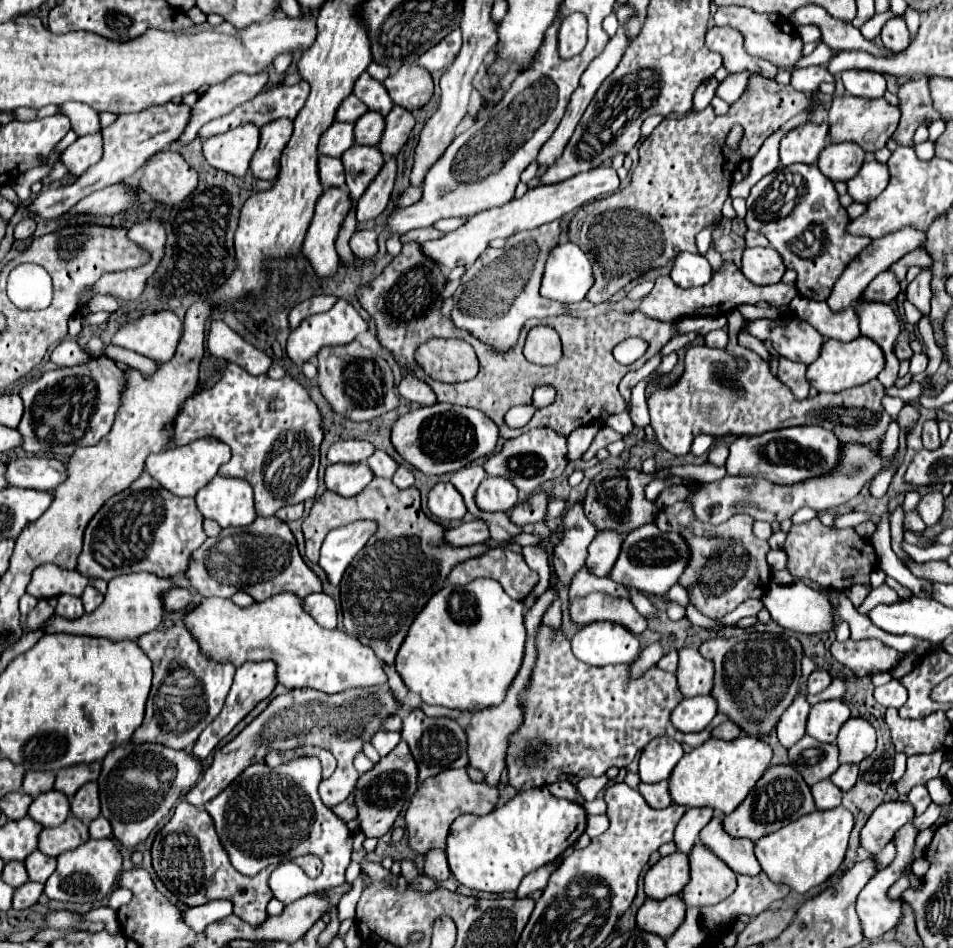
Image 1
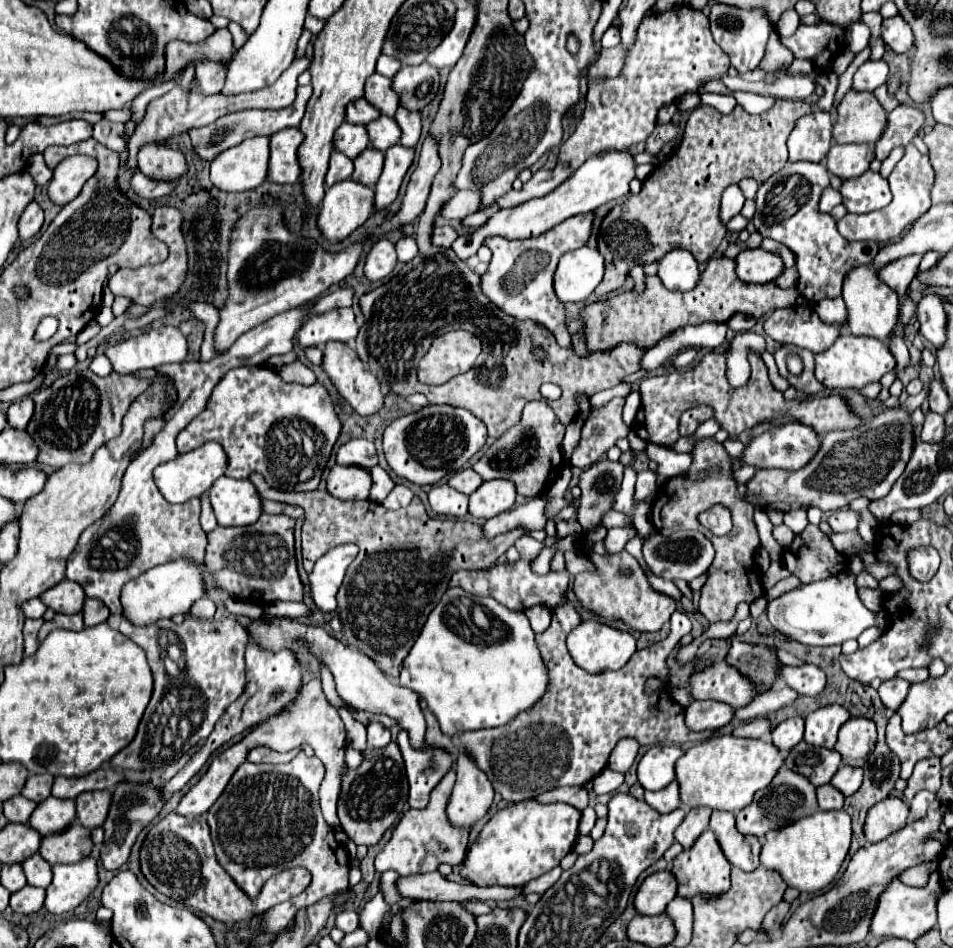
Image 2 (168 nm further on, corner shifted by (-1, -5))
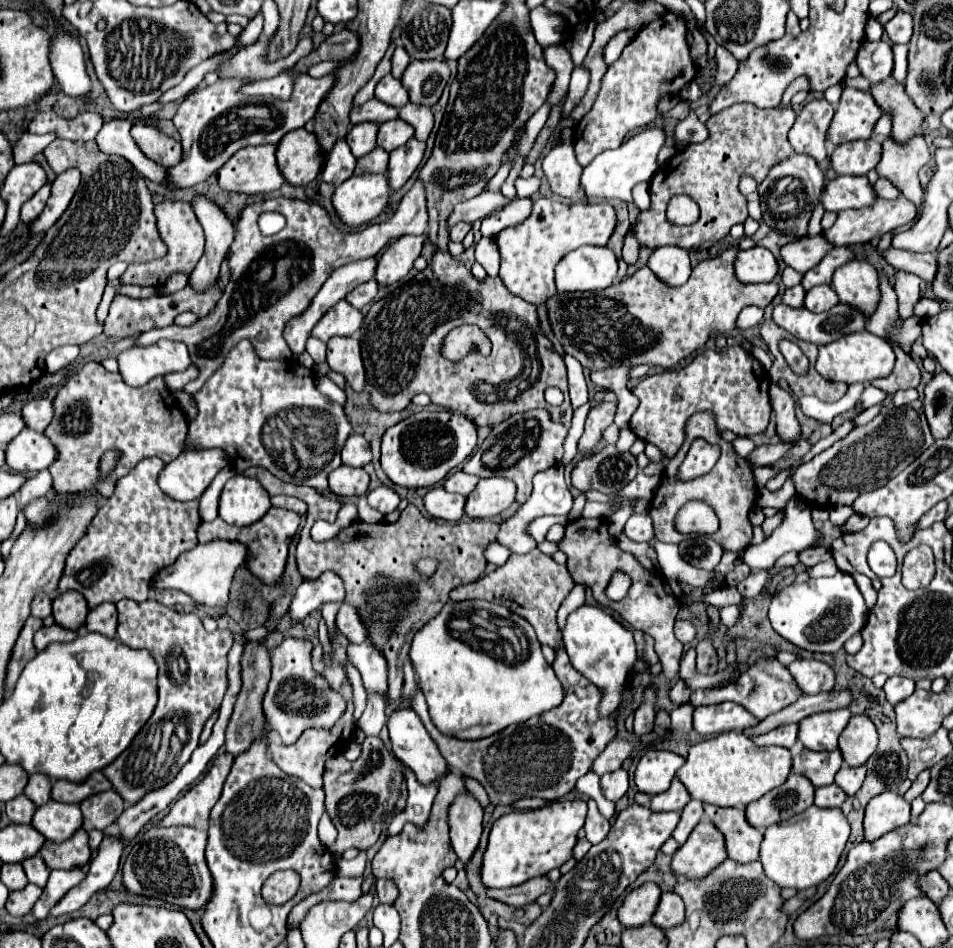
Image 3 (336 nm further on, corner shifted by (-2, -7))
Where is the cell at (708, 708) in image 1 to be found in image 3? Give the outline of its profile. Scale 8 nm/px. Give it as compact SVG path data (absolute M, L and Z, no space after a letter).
M720 703L710 707L696 707L694 711L694 729L700 735L718 735L724 731L744 731L758 723L758 719L748 713L742 705Z

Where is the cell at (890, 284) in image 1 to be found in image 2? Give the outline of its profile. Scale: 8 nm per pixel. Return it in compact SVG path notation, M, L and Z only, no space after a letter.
M909 255L903 259L897 259L895 263L889 263L879 271L879 279L883 279L885 285L889 285L899 297L903 297L909 289L911 279L917 275L921 255Z

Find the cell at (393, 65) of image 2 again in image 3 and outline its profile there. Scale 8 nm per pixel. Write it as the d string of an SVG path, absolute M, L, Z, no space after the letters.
M396 45L394 57L392 57L392 75L396 79L400 79L402 73L404 73L404 69L408 67L408 63L410 63L410 55L406 53L406 49L402 45Z

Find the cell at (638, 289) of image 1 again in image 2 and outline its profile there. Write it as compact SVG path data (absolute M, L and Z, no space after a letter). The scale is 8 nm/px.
M633 265L630 269L630 276L634 280L634 291L637 296L643 294L645 289L645 273L643 271L643 265Z

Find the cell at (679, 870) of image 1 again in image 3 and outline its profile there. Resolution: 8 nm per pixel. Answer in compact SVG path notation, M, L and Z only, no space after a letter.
M644 883L642 887L630 891L618 909L618 921L622 927L642 927L648 923L658 907L660 895L662 891L656 883Z

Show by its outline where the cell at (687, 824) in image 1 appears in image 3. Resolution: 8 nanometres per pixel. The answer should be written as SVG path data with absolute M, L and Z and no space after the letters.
M692 799L684 809L682 809L682 817L680 817L680 823L678 827L674 829L672 837L678 841L678 845L682 845L688 835L692 833L692 829L698 825L698 821L704 817L704 809L702 809L702 803Z

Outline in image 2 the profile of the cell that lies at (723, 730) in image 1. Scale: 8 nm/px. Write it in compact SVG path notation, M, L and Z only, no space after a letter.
M759 717L759 719L739 725L731 735L735 735L735 737L763 737L767 733L769 733L769 721L765 717Z

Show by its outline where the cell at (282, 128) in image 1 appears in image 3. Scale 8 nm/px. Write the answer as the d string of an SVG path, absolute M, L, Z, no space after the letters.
M306 129L288 133L288 137L280 141L276 157L278 167L290 185L308 185L324 165L324 151L318 145L316 135Z

